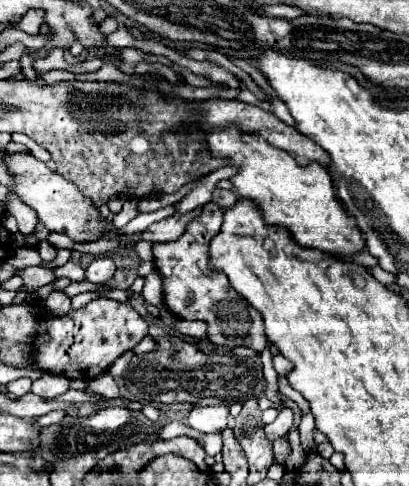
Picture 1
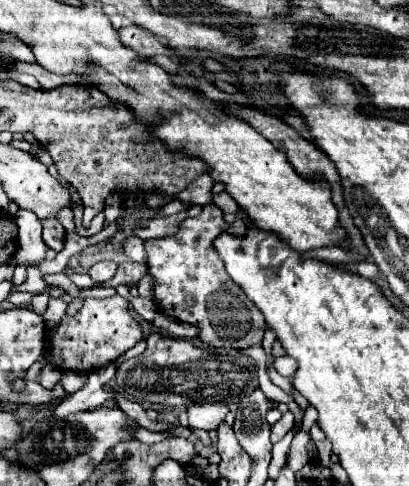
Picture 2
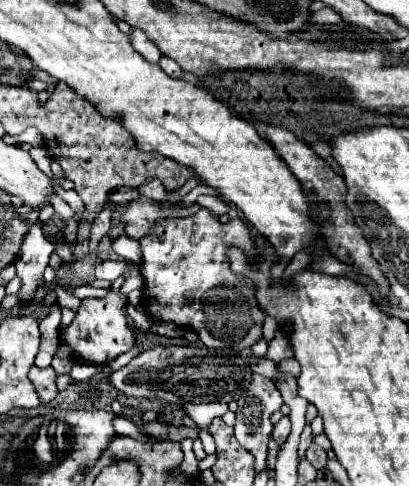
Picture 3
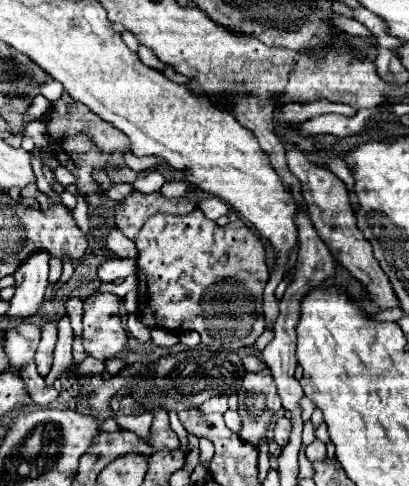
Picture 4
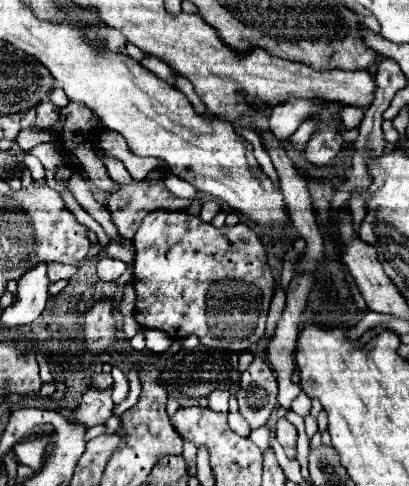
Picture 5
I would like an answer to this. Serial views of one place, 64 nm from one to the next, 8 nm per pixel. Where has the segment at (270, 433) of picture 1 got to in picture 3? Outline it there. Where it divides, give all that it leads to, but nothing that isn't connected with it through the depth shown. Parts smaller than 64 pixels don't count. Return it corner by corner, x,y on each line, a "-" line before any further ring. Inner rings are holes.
282,416
282,420
278,424
274,424
274,432
272,432
272,438
278,442
278,444
284,444
286,438
290,434
290,416

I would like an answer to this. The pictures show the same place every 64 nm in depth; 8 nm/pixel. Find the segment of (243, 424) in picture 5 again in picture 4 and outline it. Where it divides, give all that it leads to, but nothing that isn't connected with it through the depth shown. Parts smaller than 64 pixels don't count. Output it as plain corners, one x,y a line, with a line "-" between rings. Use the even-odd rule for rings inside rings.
227,410
223,414
224,421
228,428
230,428
233,432
240,432
240,428
242,426
242,419
237,411

